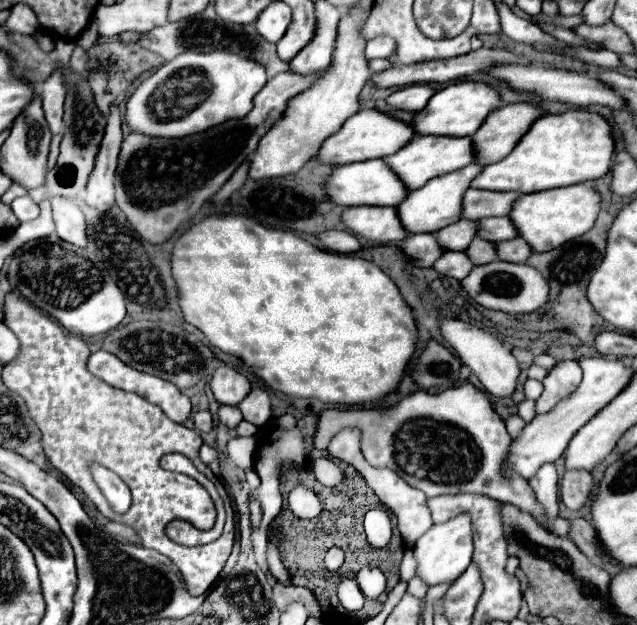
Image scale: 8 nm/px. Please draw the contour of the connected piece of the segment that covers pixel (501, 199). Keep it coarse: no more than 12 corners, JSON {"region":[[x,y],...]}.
{"region":[[468,189],[464,219],[508,215],[522,193]]}

